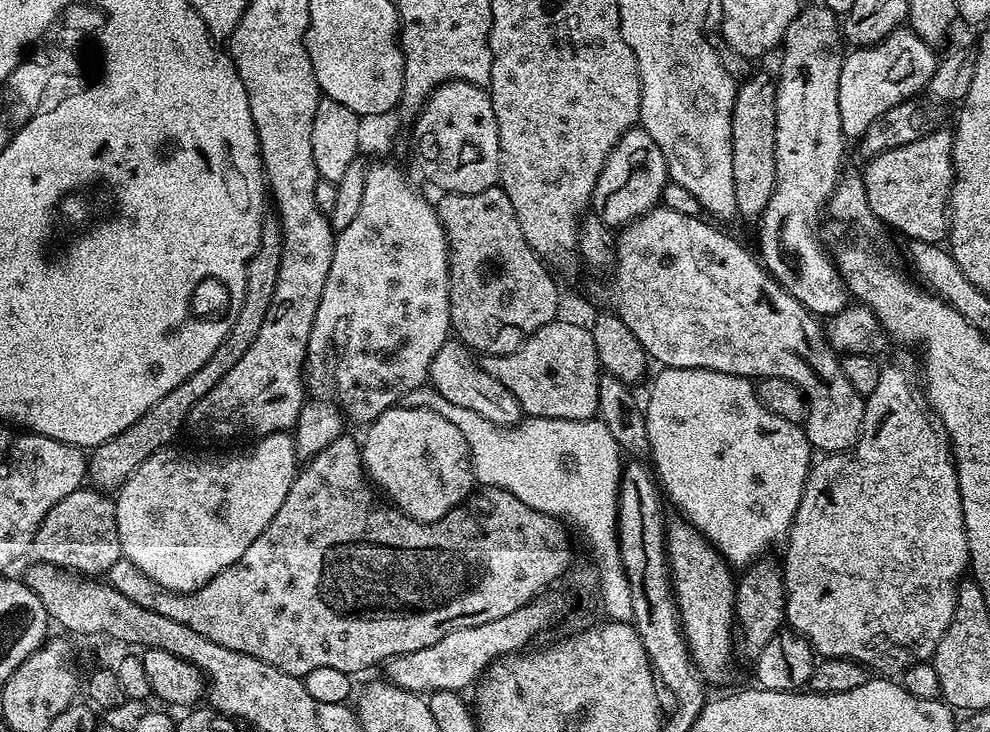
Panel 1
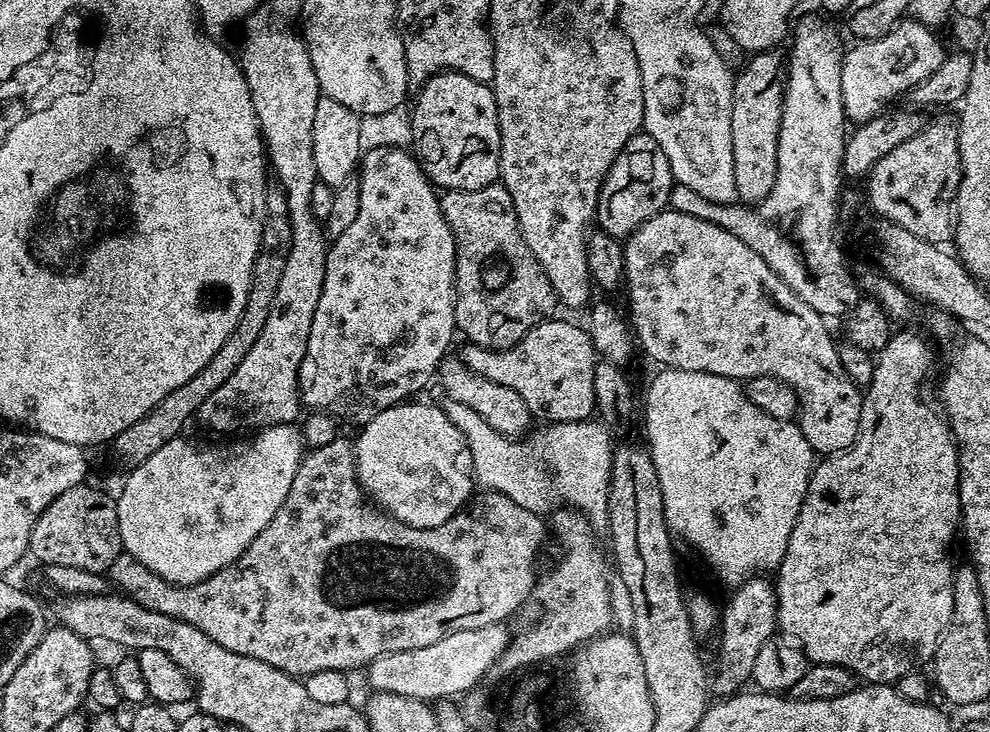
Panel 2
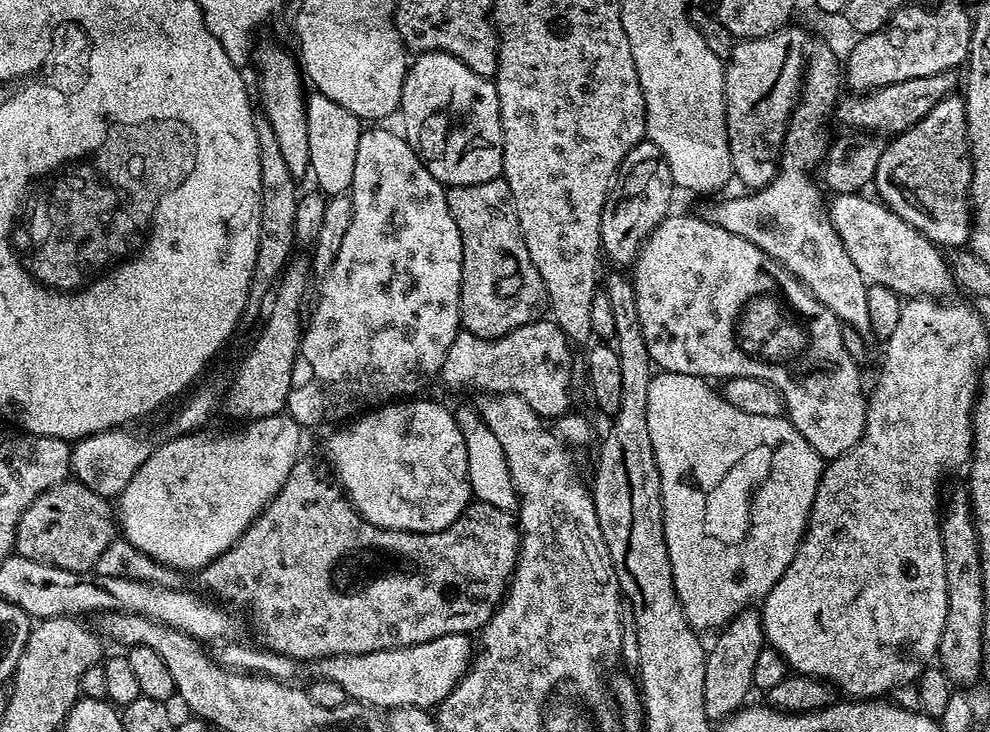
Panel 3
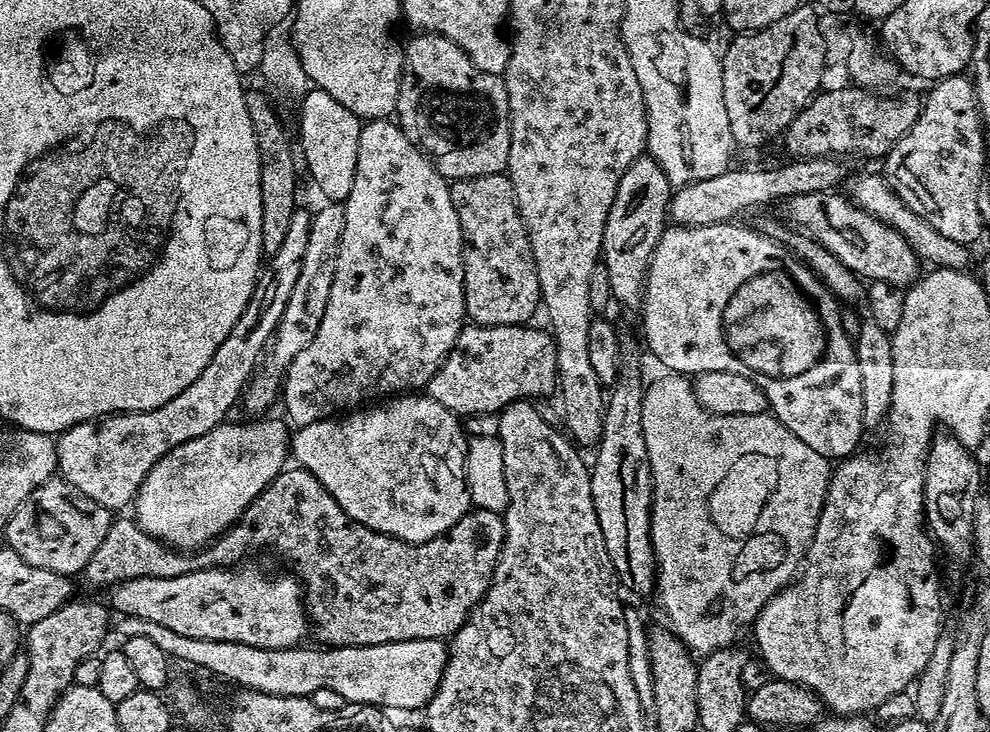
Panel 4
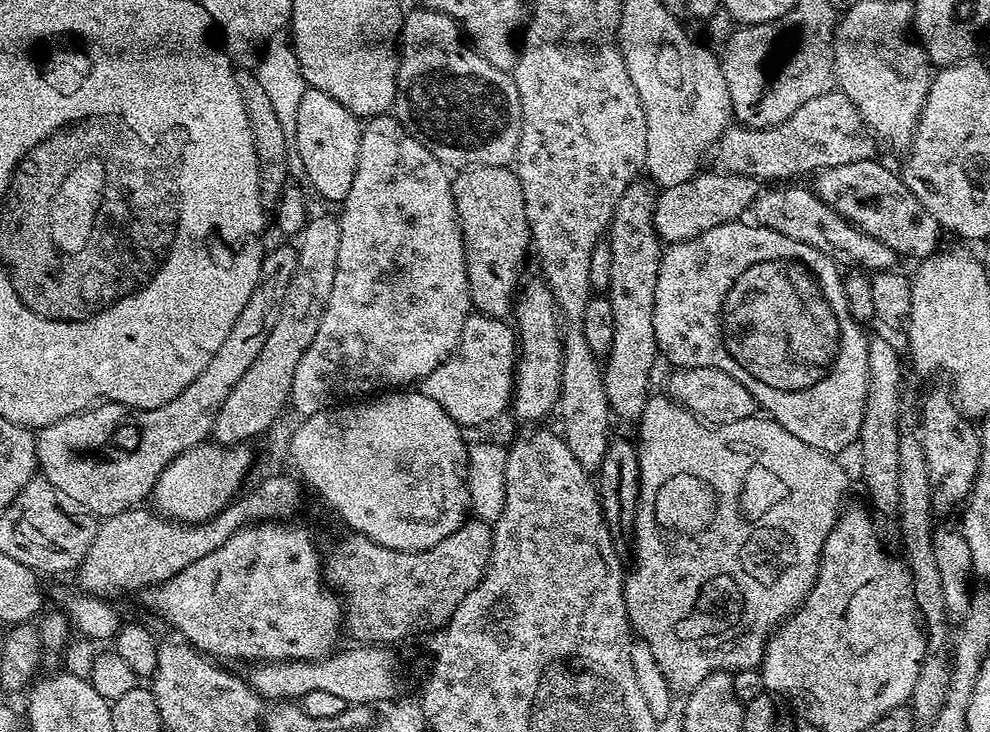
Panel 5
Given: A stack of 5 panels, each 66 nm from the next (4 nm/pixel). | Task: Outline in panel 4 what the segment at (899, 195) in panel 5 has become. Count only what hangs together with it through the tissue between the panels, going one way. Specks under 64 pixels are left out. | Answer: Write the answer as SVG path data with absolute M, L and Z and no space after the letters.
M883 175L860 176L856 181L854 180L851 181L853 184L850 199L856 203L856 207L866 210L874 218L878 218L894 230L898 230L898 234L902 234L902 238L906 238L906 242L910 242L910 246L925 265L952 270L965 270L969 267L968 263L972 260L973 249L969 245L953 242L951 238L938 234L938 230L934 230L934 226L930 226L924 218L918 218L918 214L914 214L914 210L910 210L906 206L906 202L902 202L902 198L898 198L898 194L894 194L894 190L885 182Z

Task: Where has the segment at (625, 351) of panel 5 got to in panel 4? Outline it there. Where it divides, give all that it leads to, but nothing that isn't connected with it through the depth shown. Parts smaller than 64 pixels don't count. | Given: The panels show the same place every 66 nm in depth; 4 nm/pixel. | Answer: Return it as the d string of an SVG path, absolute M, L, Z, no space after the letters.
M651 154L639 156L622 174L622 182L618 182L618 190L614 194L614 202L610 206L610 214L606 214L606 230L602 234L602 262L608 271L608 281L612 291L612 300L624 308L639 309L644 302L644 286L648 282L648 267L654 254L654 246L660 235L664 233L666 221L669 219L668 206L672 202L674 185L668 181L662 166L658 166Z

